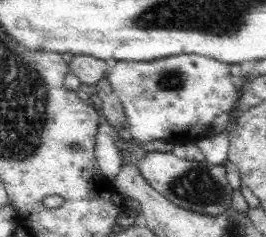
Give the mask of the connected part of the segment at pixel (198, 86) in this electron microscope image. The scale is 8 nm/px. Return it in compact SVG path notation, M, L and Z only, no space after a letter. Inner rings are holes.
M179 54L171 58L152 62L133 62L122 61L113 62L108 68L107 75L113 92L121 101L127 121L129 121L129 131L131 139L128 145L129 150L138 146L136 143L148 143L163 140L167 143L179 142L195 143L201 140L203 132L212 128L212 122L216 116L223 112L228 112L234 104L238 83L230 75L230 66L211 58L197 56L197 54Z

